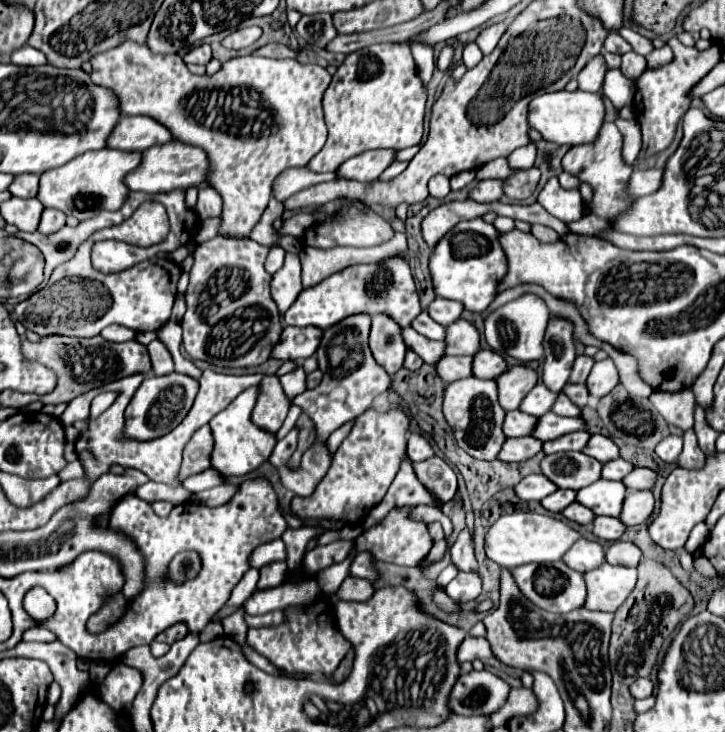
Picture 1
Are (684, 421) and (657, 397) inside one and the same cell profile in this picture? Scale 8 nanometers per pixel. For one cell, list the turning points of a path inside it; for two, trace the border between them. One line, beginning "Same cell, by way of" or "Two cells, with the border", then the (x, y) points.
Same cell, by way of (680, 422)

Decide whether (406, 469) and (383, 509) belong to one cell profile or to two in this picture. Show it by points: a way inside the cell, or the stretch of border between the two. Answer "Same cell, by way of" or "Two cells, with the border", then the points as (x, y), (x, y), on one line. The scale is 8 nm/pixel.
Same cell, by way of (391, 498)

